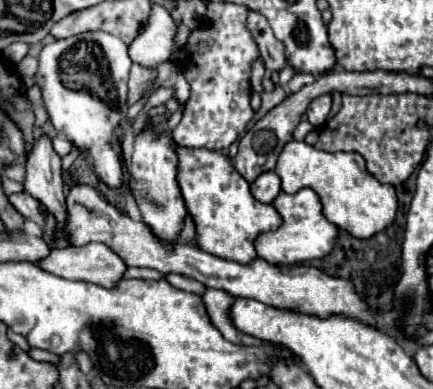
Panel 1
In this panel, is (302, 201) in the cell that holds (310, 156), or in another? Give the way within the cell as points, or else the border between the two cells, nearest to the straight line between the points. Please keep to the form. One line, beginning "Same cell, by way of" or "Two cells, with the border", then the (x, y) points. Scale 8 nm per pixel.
Two cells, with the border (282, 192), (294, 194), (305, 188), (313, 189), (322, 202), (322, 211), (326, 219), (337, 225), (341, 230)

